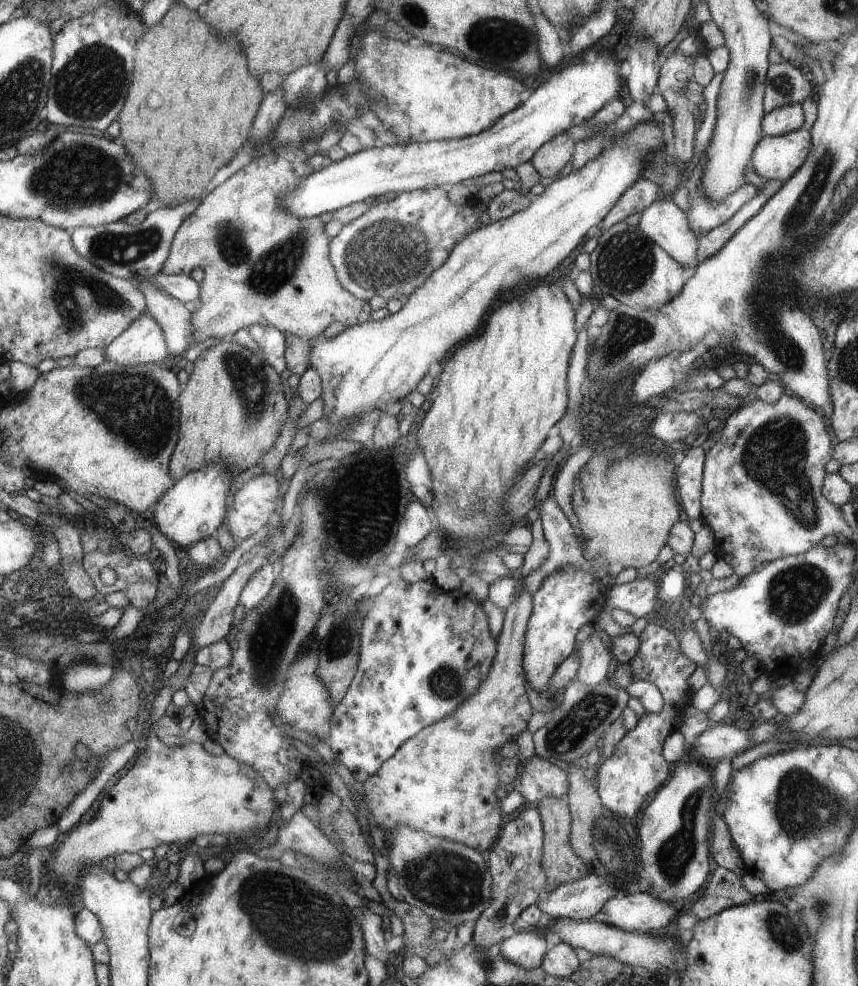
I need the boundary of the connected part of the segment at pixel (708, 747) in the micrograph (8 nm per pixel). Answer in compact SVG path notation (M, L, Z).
M718 722L715 727L707 727L696 738L691 748L692 755L690 756L696 760L699 757L706 758L706 760L717 758L722 761L726 757L737 756L752 747L747 730Z

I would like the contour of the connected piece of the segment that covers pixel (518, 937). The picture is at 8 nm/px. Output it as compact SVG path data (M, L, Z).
M538 931L518 932L500 944L500 954L507 963L526 969L538 968L552 948L552 940Z

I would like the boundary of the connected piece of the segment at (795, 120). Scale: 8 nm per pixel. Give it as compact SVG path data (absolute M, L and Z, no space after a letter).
M801 104L788 105L780 109L774 109L764 115L762 130L768 136L780 136L804 126L804 111Z

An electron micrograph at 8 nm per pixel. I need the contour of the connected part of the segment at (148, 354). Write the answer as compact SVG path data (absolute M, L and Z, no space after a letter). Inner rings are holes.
M148 312L134 321L120 337L103 348L105 360L122 366L157 364L168 358L162 326Z

